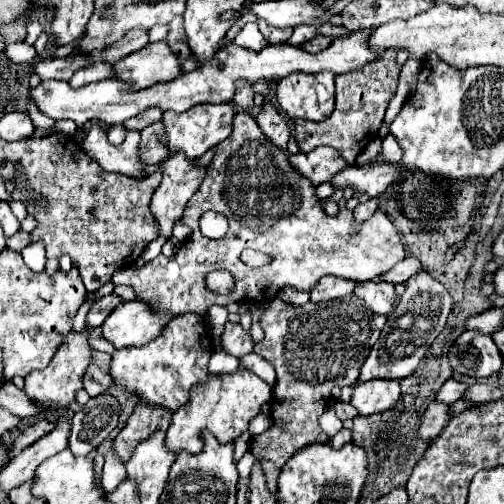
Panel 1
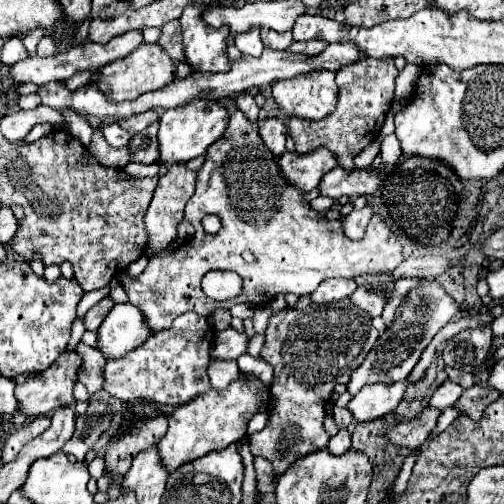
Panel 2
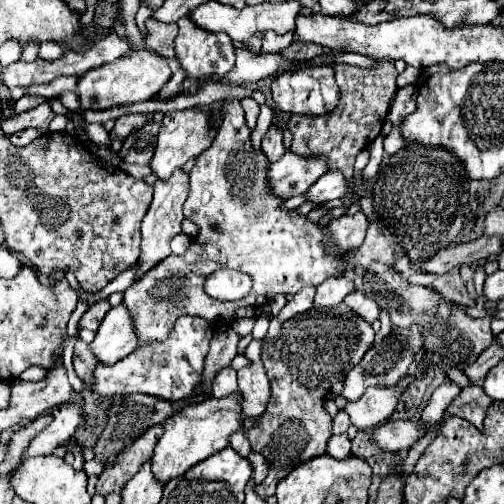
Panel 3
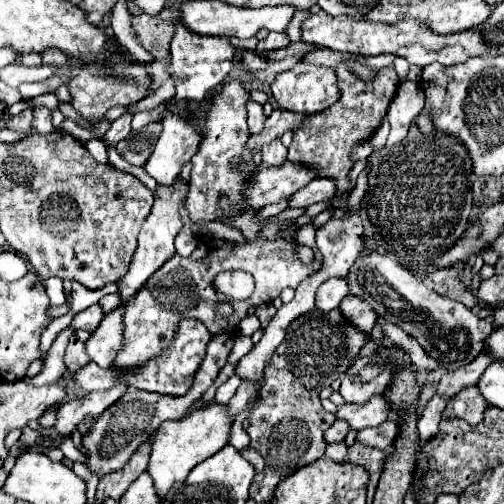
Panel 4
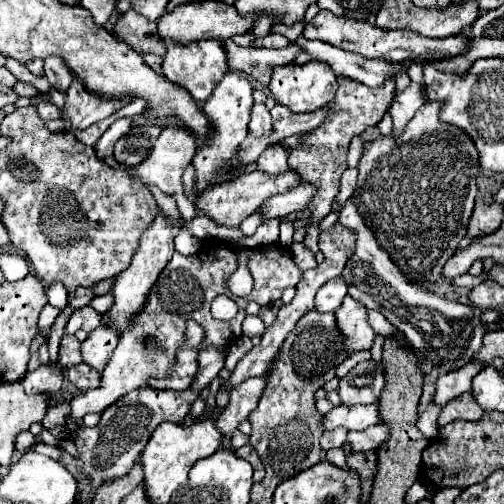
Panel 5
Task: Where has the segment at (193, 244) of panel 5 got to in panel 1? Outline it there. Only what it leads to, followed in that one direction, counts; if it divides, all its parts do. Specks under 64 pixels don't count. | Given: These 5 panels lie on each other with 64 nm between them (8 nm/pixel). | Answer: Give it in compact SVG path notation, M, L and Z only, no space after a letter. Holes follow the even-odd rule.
M224 102L224 104L196 104L194 108L186 112L172 112L166 110L162 116L164 124L164 134L168 140L168 150L170 154L184 152L188 160L200 158L206 150L216 146L218 142L226 140L232 132L232 118L234 118L234 106Z

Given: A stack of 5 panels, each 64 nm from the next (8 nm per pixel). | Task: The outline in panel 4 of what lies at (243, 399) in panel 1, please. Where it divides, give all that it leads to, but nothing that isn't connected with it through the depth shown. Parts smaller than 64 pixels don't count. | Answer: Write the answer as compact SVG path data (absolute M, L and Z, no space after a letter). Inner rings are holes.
M216 402L208 404L206 408L192 410L188 416L184 416L178 422L162 422L156 434L152 436L152 446L150 446L150 462L148 462L148 474L154 480L154 488L158 496L164 500L168 490L174 486L178 480L186 480L188 472L206 460L208 456L216 454L220 448L226 446L230 436L230 420L226 406L220 406Z

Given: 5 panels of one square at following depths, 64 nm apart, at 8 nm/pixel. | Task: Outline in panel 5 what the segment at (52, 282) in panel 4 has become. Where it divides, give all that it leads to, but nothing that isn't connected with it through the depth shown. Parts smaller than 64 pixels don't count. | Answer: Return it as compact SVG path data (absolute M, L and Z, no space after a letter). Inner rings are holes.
M52 284L52 286L46 290L46 294L48 294L48 302L50 302L52 306L56 306L58 310L64 310L64 308L66 308L68 298L66 298L66 292L64 292L64 286L62 286L62 284Z

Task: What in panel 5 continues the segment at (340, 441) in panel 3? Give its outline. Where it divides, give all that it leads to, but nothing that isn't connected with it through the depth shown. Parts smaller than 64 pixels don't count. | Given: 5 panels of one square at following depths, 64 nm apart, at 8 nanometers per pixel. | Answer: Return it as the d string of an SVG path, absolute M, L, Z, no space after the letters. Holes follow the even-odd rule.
M334 448L332 452L326 452L326 462L338 466L338 468L344 468L346 466L346 454L342 448Z

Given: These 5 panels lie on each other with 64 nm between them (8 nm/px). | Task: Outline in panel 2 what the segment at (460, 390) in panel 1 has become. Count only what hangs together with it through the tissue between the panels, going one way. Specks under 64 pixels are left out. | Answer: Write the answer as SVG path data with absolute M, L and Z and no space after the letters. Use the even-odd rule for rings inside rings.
M446 380L446 382L434 392L434 396L430 398L430 406L432 406L432 408L438 408L438 410L444 410L444 408L452 406L452 404L458 400L460 394L462 394L462 388L460 388L458 384Z

